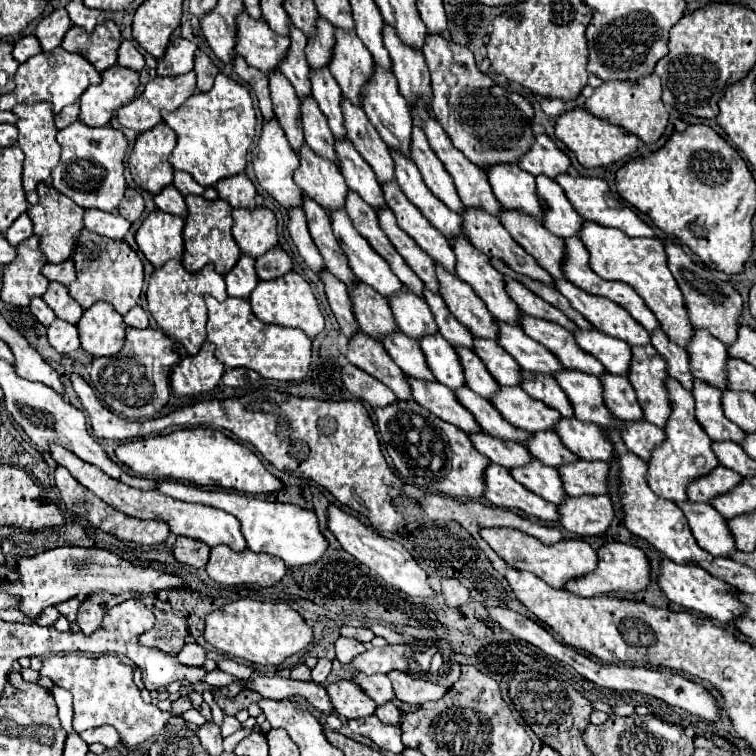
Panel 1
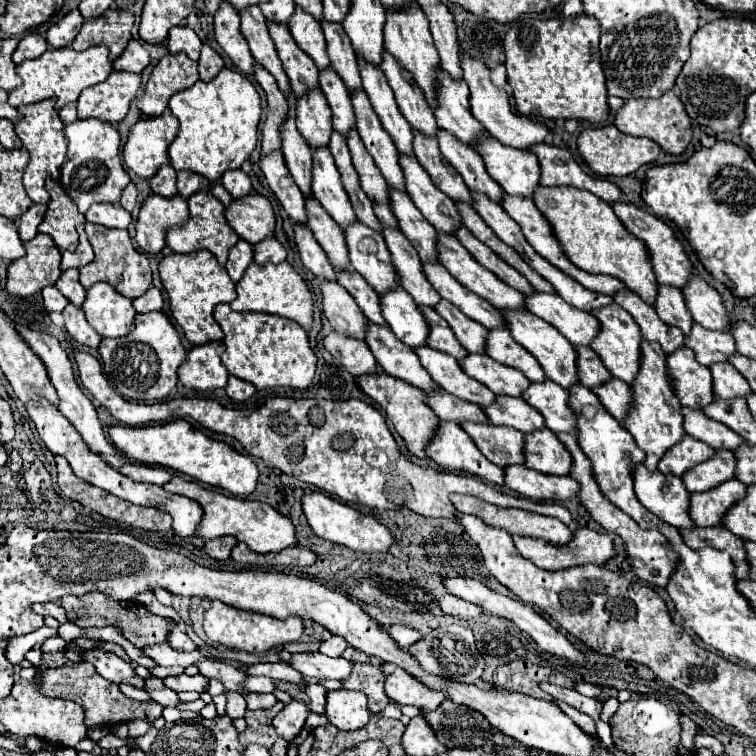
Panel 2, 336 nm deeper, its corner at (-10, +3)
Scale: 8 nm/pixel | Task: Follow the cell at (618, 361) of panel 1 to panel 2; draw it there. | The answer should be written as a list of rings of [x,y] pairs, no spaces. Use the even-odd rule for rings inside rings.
[[[538,293],[524,297],[524,305],[536,317],[554,325],[572,345],[590,345],[598,333],[598,319],[582,309],[574,309],[556,293]]]

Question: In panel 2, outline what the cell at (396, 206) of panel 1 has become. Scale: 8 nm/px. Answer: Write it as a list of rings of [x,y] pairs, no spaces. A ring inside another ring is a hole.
[[[362,89],[358,93],[350,93],[350,97],[356,115],[356,129],[368,153],[372,155],[376,167],[384,173],[388,185],[396,189],[404,189],[404,173],[398,165],[398,149],[392,143],[392,137],[386,133],[386,129],[382,129],[382,123],[378,121],[378,115],[374,113]]]

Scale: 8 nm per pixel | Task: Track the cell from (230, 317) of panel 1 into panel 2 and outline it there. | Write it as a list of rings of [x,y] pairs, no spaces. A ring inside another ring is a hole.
[[[222,303],[214,309],[214,319],[224,331],[226,351],[222,353],[222,363],[230,375],[252,383],[256,389],[268,387],[294,387],[306,389],[316,371],[316,355],[310,349],[306,331],[280,315],[268,313],[248,313],[232,311],[230,305]]]

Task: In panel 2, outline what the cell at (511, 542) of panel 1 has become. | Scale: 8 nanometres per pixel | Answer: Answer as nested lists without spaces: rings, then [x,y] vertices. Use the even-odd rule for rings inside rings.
[[[452,493],[452,505],[458,513],[470,513],[484,519],[488,525],[506,529],[510,535],[530,535],[552,541],[554,545],[566,545],[572,539],[572,531],[558,519],[536,515],[522,509],[502,509],[472,495],[456,495]]]

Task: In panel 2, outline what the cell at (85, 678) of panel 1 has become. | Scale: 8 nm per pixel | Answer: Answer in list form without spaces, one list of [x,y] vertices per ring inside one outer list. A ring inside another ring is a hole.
[[[94,649],[94,651],[88,651],[88,653],[82,653],[84,661],[92,663],[96,667],[96,671],[108,679],[108,681],[114,681],[114,683],[128,683],[128,685],[134,685],[138,689],[144,687],[144,679],[140,679],[134,669],[130,667],[128,661],[124,661],[122,657],[118,657],[116,653],[110,653],[110,651],[102,651],[102,649]]]

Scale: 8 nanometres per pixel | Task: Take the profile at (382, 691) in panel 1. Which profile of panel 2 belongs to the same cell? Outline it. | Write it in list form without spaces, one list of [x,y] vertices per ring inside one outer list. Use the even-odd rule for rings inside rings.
[[[314,651],[314,653],[294,653],[292,659],[290,659],[290,665],[306,675],[306,677],[316,677],[316,679],[346,679],[350,675],[350,669],[352,669],[352,663],[338,657],[338,659],[332,659],[332,657],[326,657],[322,655],[320,651]]]

